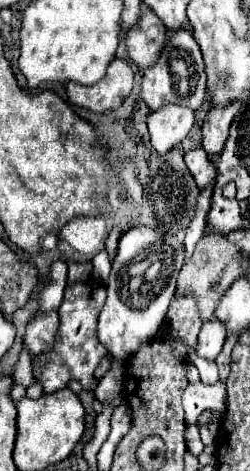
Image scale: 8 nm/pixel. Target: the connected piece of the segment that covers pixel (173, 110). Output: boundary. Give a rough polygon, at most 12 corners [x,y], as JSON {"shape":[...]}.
{"shape":[[177,104],[147,118],[151,146],[167,154],[193,128],[195,112]]}

